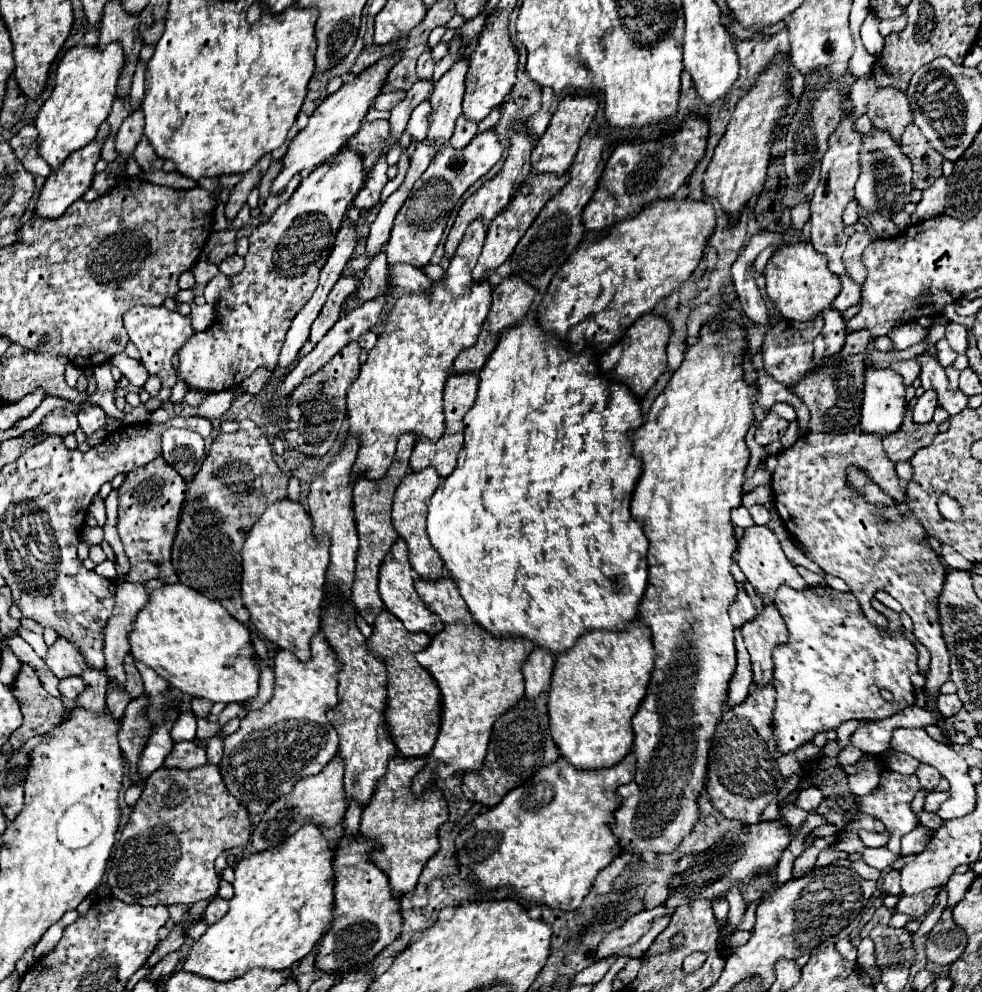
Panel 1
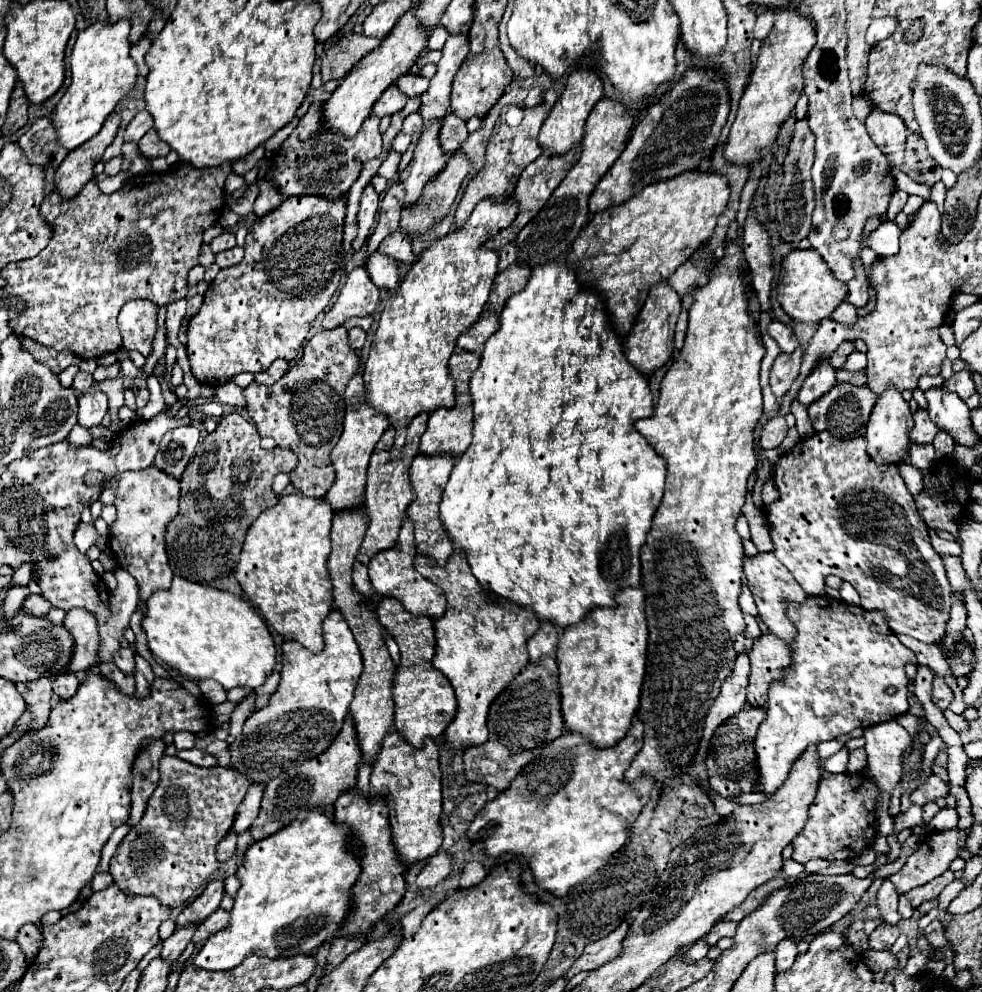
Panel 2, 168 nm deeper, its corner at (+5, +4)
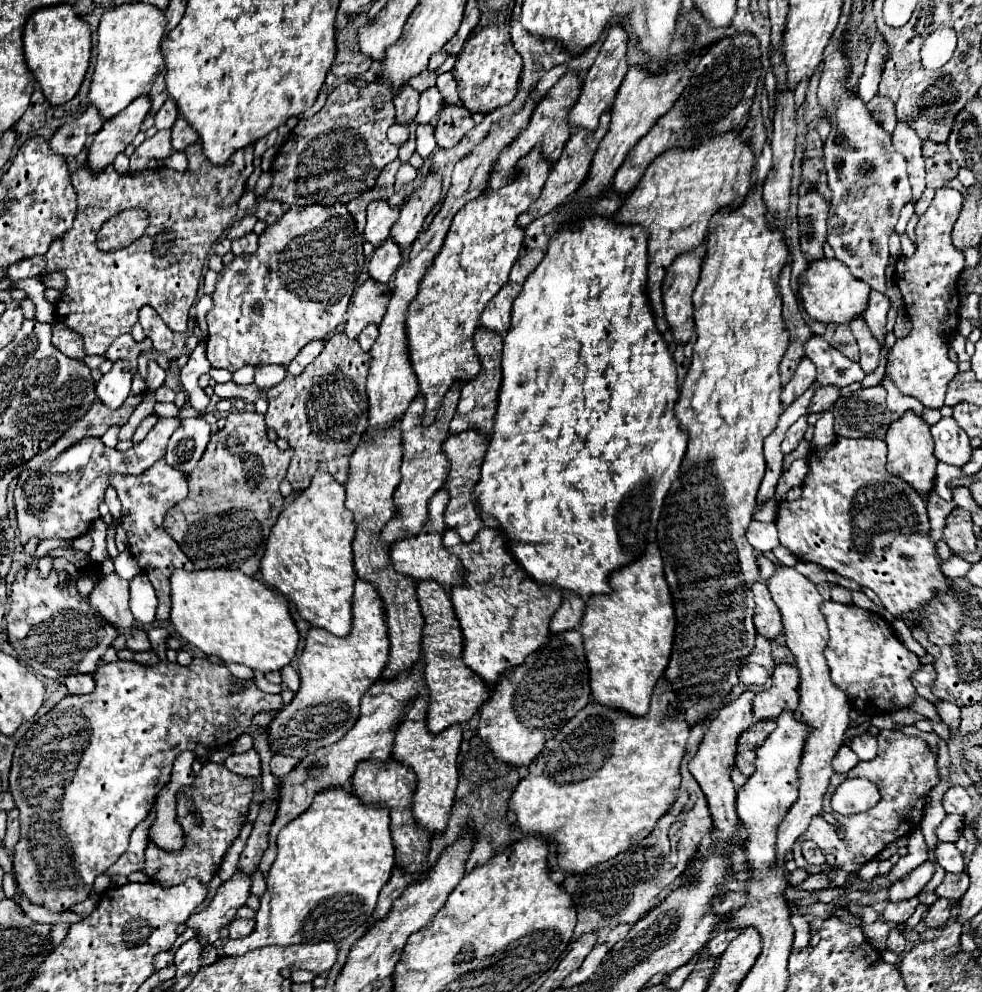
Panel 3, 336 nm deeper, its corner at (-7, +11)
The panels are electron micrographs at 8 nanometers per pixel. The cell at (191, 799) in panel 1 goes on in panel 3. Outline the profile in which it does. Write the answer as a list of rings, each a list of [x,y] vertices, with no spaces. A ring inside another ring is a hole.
[[[206,763],[200,775],[196,775],[194,785],[184,787],[178,795],[178,821],[186,833],[184,849],[180,853],[164,853],[156,845],[148,845],[144,873],[150,875],[158,885],[178,885],[184,881],[184,877],[198,877],[202,883],[210,883],[246,821],[250,801],[250,779],[230,773],[224,765]]]

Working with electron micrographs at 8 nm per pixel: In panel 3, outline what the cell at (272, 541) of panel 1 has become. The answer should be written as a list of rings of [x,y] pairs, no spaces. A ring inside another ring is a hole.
[[[328,471],[312,475],[310,487],[280,513],[266,543],[260,569],[264,581],[288,597],[300,615],[314,627],[328,629],[332,635],[346,637],[352,631],[352,593],[354,593],[354,517],[344,507],[346,489]]]

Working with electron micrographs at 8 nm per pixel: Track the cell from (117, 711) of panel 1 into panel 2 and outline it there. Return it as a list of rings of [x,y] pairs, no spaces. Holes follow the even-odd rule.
[[[118,668],[112,670],[110,674],[104,674],[104,678],[110,680],[110,682],[112,682],[120,692],[124,692],[124,694],[134,694],[134,690],[136,690],[136,686],[134,686],[134,676],[132,676],[132,674],[122,674]]]

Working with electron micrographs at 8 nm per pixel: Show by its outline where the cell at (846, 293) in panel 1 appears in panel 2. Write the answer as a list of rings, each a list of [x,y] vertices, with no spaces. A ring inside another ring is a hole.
[[[844,300],[844,302],[842,302],[842,304],[832,312],[832,316],[830,316],[830,318],[832,318],[832,320],[836,320],[836,322],[852,324],[852,322],[856,320],[856,306]]]

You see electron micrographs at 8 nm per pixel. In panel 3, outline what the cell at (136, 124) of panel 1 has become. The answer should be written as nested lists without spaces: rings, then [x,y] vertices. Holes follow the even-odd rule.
[[[168,99],[168,101],[160,107],[160,111],[156,113],[156,123],[154,123],[154,127],[156,127],[156,129],[170,129],[170,127],[174,125],[176,117],[178,117],[176,101]]]

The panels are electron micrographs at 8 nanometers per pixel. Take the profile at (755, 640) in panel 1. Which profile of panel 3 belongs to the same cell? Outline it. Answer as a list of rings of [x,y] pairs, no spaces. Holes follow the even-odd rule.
[[[776,665],[772,673],[772,687],[756,693],[752,713],[756,721],[778,719],[784,709],[796,711],[798,707],[798,669],[794,665]]]

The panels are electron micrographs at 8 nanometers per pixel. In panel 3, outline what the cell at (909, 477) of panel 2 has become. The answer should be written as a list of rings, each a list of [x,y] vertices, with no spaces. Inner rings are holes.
[[[932,493],[926,501],[928,507],[928,515],[930,515],[930,525],[932,525],[932,541],[940,541],[942,539],[942,529],[946,525],[946,517],[948,513],[954,509],[954,503],[948,503],[944,499],[940,499],[936,493]]]

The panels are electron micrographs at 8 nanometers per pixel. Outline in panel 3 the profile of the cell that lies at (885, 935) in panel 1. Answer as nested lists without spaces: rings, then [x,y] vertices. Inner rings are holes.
[[[892,929],[892,931],[890,931],[890,937],[888,937],[888,941],[886,941],[886,947],[888,947],[892,953],[902,955],[902,953],[906,951],[906,939],[904,939],[904,935],[902,935],[898,929]]]

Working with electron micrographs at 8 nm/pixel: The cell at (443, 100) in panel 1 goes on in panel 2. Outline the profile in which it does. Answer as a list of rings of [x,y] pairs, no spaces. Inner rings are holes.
[[[434,118],[428,120],[424,126],[424,132],[416,144],[416,152],[414,152],[414,160],[410,162],[410,166],[402,172],[400,180],[406,186],[406,198],[404,204],[412,204],[418,200],[418,196],[422,194],[422,188],[428,180],[432,180],[446,164],[446,154],[440,148],[440,124],[444,122],[444,118]]]

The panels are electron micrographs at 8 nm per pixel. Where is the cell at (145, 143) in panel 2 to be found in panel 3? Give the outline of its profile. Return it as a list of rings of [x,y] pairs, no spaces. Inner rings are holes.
[[[178,117],[172,127],[172,147],[176,151],[184,151],[196,139],[198,139],[198,133],[192,127],[188,127],[184,117]]]

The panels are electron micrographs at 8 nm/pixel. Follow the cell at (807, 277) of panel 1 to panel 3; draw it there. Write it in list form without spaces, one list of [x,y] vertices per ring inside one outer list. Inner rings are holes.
[[[820,259],[820,261],[812,261],[810,267],[806,269],[806,273],[802,275],[802,283],[800,285],[800,297],[802,297],[802,305],[806,309],[806,313],[820,323],[846,323],[852,321],[852,317],[862,317],[864,309],[868,307],[868,297],[870,297],[870,289],[868,285],[864,285],[862,281],[856,281],[844,263],[836,261],[836,259]]]

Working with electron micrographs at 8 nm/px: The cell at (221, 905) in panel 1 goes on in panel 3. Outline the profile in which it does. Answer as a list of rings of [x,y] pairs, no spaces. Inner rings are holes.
[[[234,919],[234,921],[230,923],[230,927],[228,927],[228,931],[230,931],[228,935],[230,935],[230,939],[246,937],[248,933],[252,933],[254,925],[256,925],[254,919]]]

